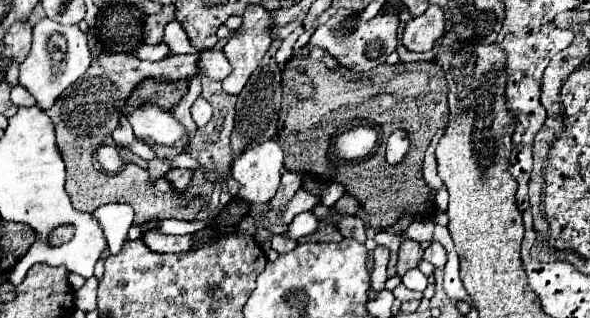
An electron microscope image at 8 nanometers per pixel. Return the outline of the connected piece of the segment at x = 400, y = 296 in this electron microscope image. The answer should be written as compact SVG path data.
M402 283L392 291L394 293L394 297L398 299L398 301L412 301L412 299L422 299L422 293L418 293L418 291L410 291L410 289L406 289Z

